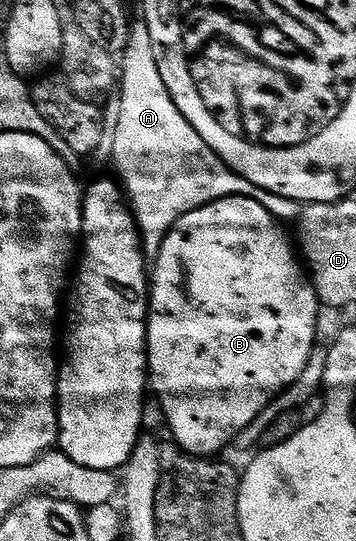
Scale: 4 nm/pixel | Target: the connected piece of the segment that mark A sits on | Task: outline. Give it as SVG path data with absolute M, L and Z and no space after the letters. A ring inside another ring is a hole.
M142 18L129 23L127 42L119 59L120 96L115 107L118 119L110 162L135 218L145 257L155 257L162 238L182 214L220 197L250 196L276 219L297 217L297 201L256 187L228 168L182 117L166 90L166 82L162 82L162 74L158 74L149 28Z

